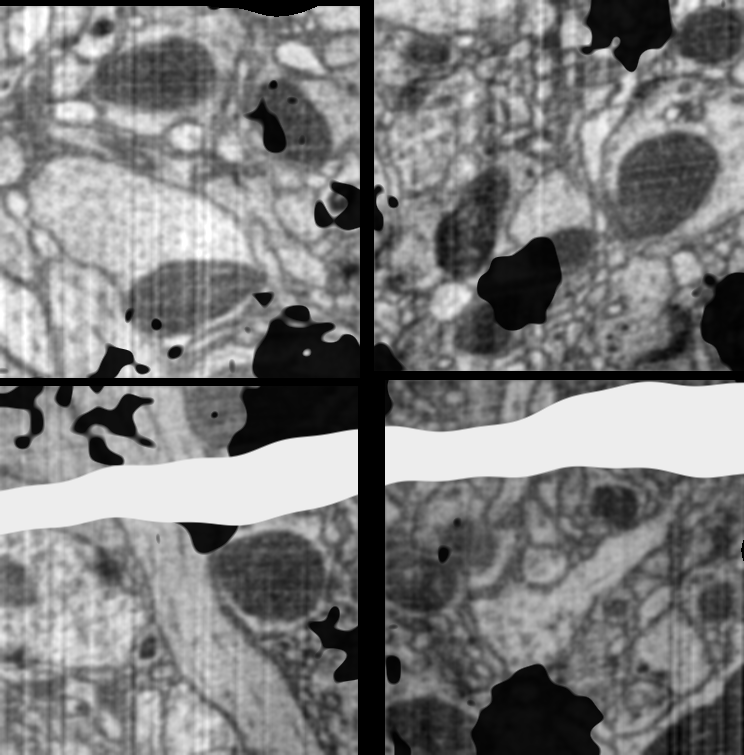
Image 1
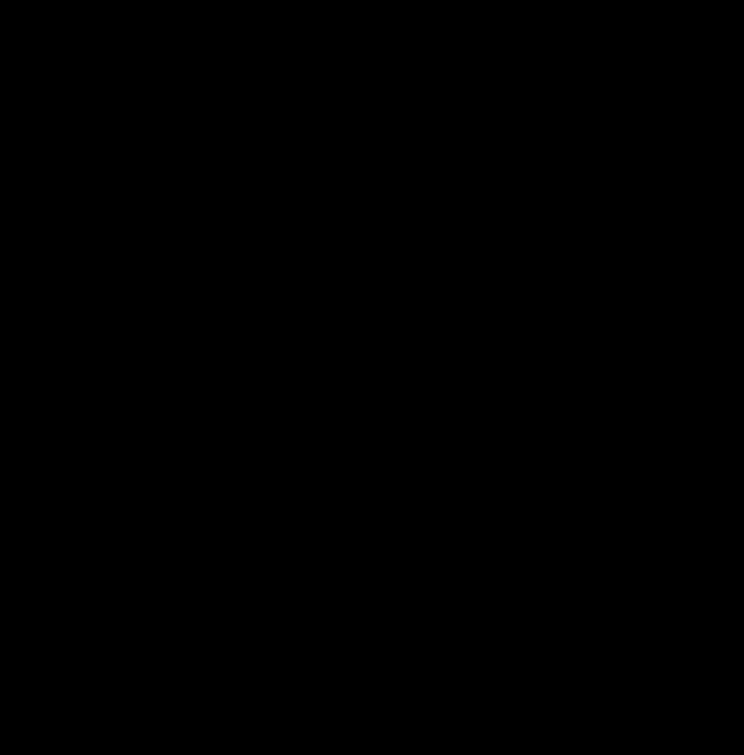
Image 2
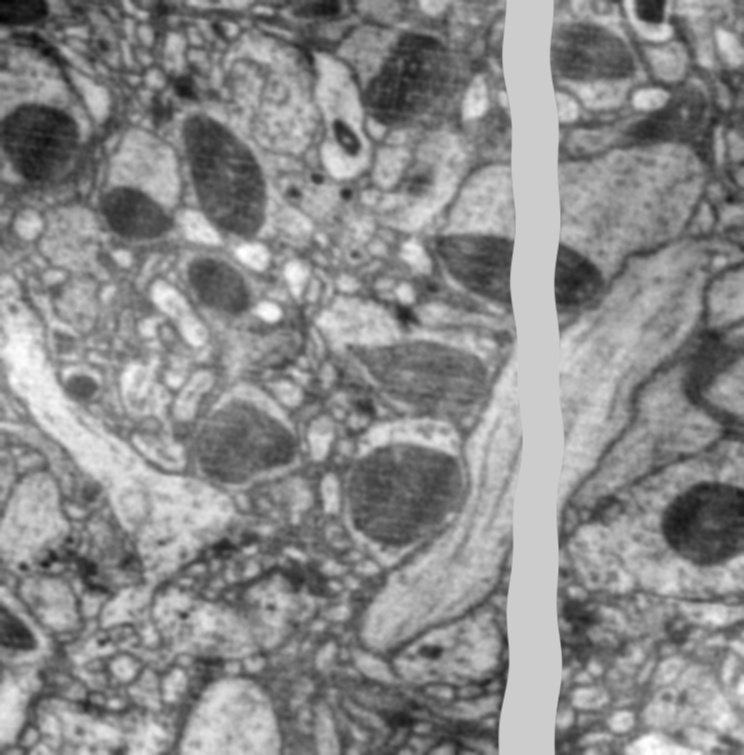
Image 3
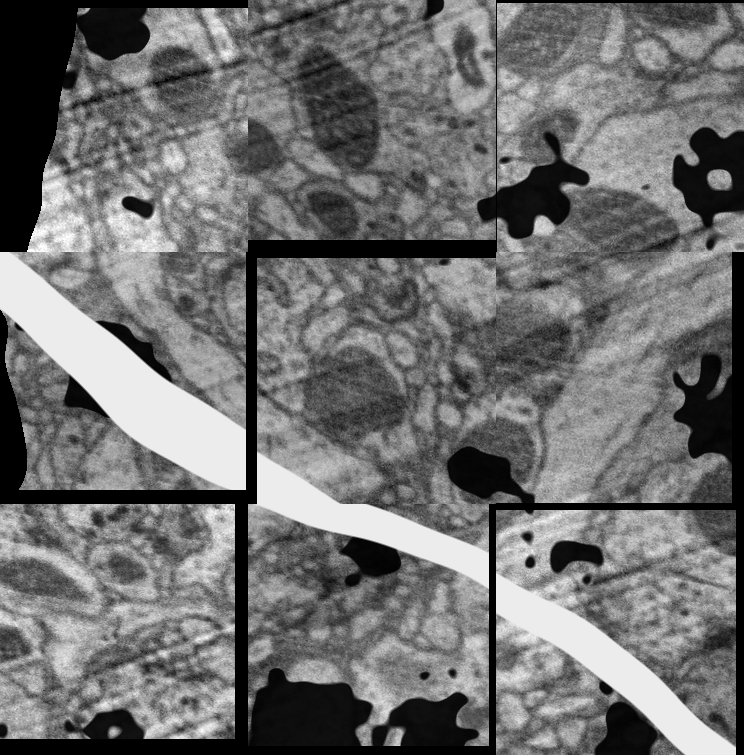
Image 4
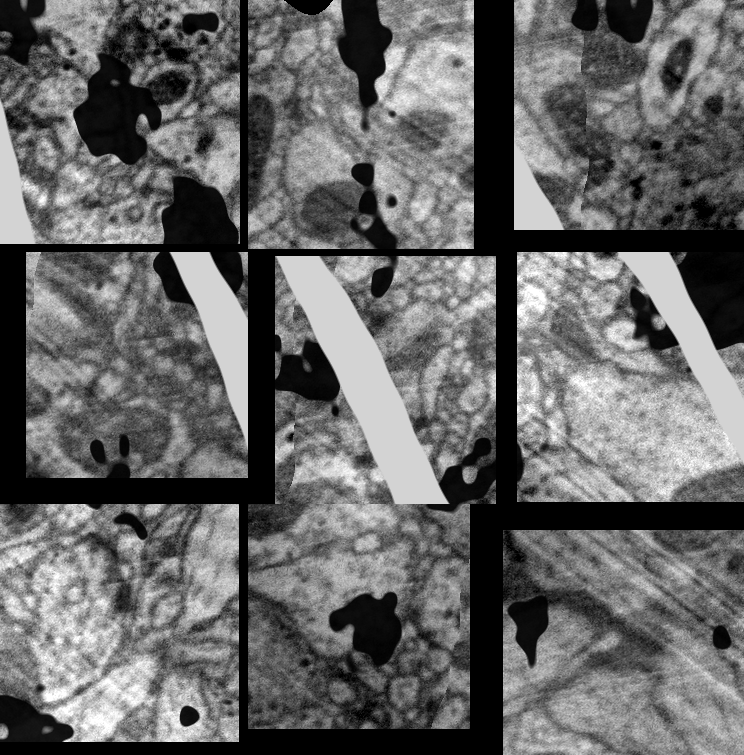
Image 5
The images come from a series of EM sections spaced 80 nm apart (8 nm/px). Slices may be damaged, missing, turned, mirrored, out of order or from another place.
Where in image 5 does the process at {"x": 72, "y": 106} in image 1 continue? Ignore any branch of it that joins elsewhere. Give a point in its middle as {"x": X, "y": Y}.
{"x": 627, "y": 335}

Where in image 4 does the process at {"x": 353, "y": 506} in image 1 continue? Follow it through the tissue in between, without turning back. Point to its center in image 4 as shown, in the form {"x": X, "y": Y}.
{"x": 425, "y": 418}

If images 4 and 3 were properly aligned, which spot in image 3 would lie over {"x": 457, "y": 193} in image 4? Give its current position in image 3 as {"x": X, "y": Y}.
{"x": 343, "y": 251}

